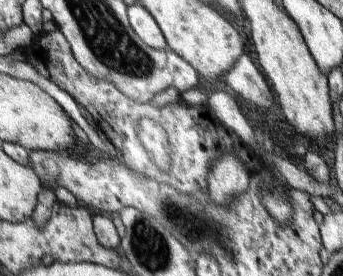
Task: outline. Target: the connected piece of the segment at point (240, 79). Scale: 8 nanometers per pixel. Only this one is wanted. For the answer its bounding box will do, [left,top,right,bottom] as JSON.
[222,54,276,110]

